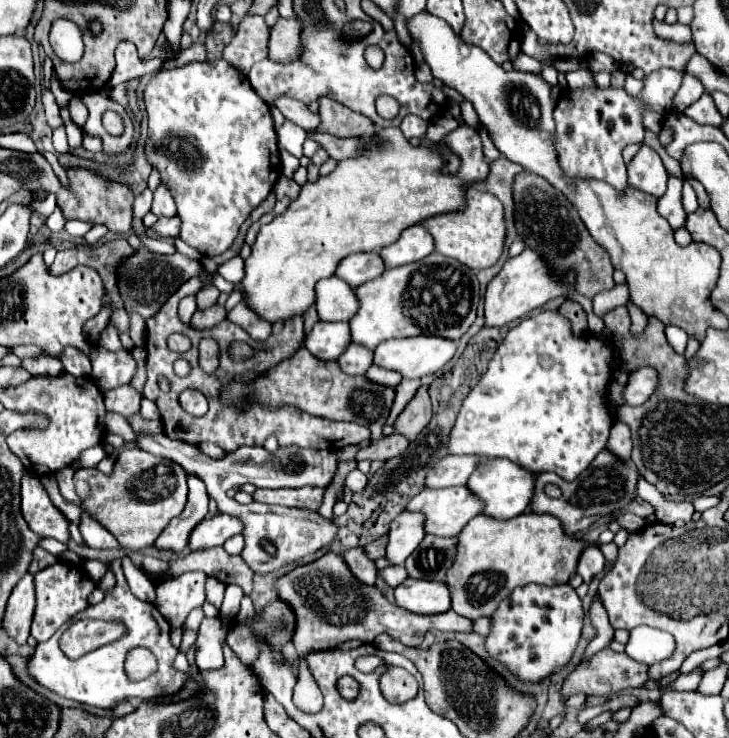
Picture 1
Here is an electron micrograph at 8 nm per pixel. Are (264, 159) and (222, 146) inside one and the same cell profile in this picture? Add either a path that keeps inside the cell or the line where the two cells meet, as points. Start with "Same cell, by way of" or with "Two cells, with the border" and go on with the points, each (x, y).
Same cell, by way of (236, 159)

